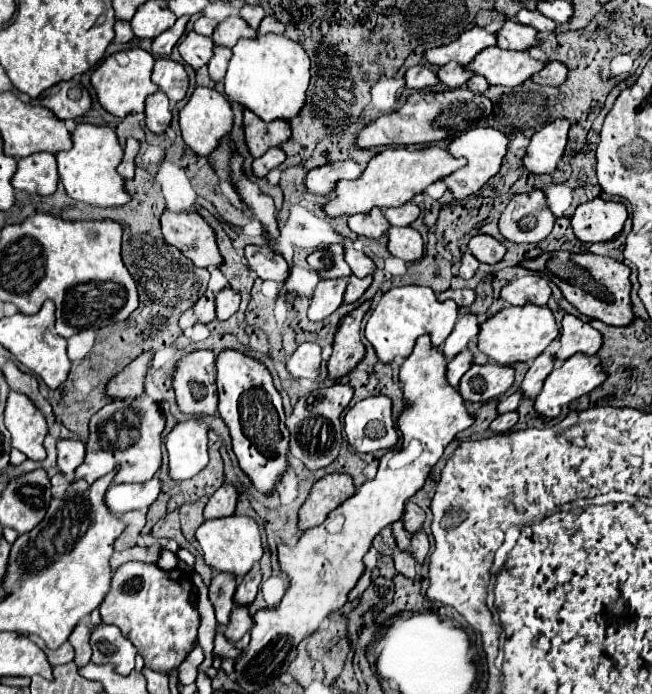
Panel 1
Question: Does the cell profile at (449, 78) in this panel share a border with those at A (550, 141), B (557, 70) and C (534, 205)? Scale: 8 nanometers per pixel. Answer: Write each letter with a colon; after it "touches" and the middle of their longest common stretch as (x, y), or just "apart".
A: apart
B: apart
C: apart

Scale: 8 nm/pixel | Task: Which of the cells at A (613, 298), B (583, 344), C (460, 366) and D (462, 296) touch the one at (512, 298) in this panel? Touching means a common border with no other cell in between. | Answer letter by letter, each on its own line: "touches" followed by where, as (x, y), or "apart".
A: touches (541, 274)
B: apart
C: apart
D: apart

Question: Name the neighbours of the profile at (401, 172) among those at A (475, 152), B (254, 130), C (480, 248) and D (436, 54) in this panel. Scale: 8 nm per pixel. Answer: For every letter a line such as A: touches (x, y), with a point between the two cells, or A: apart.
A: touches (455, 157)
B: apart
C: apart
D: apart

